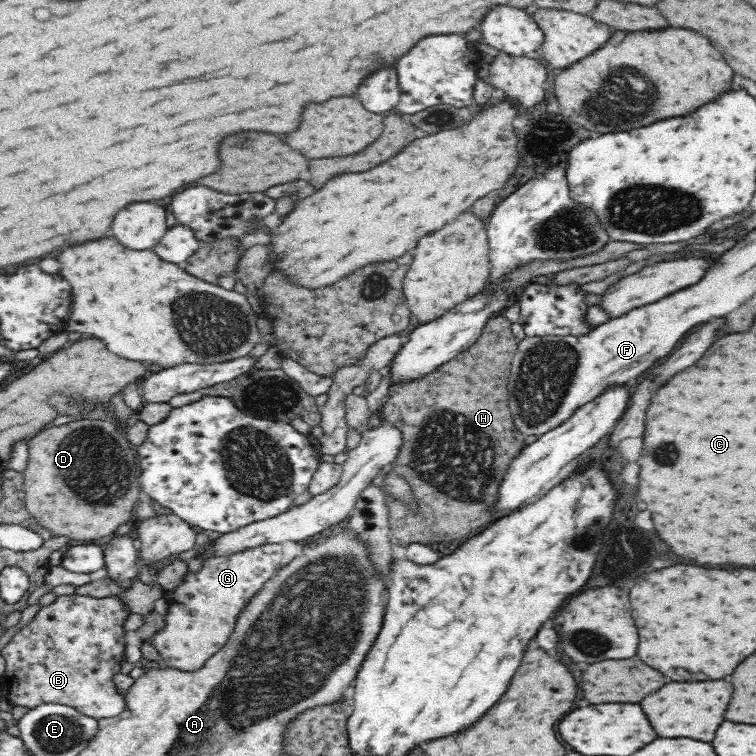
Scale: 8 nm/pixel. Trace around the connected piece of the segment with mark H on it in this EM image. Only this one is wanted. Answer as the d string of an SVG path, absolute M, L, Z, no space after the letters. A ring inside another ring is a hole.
M504 314L490 317L481 330L479 339L456 359L446 362L420 382L388 390L389 397L380 416L398 429L402 429L404 433L401 453L390 467L410 483L420 505L420 514L413 514L409 508L386 494L386 505L390 509L388 522L391 543L406 547L412 543L432 544L459 538L470 539L470 536L500 519L501 515L494 510L494 506L497 506L500 500L502 480L513 458L516 458L523 449L524 439L527 437L516 427L514 417L508 408L507 384L511 373L511 360L519 343L510 326ZM490 348L498 348L500 362L488 360L486 352Z

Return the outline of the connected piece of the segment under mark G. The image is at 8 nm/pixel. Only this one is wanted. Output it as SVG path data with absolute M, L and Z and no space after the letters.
M300 541L266 543L225 555L208 555L198 572L186 572L178 586L165 594L168 610L165 622L151 638L159 656L168 666L196 670L210 658L233 632L242 607L282 566L298 556Z

